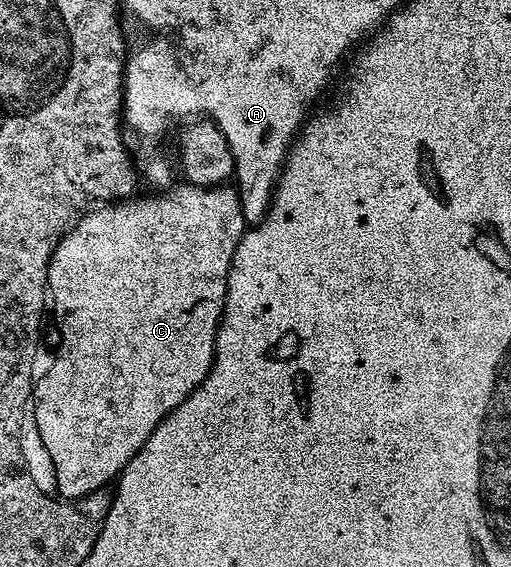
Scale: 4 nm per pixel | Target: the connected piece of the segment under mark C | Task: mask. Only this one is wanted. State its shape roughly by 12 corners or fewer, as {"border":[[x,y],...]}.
{"border":[[231,185],[88,210],[34,382],[69,501],[205,381]]}

